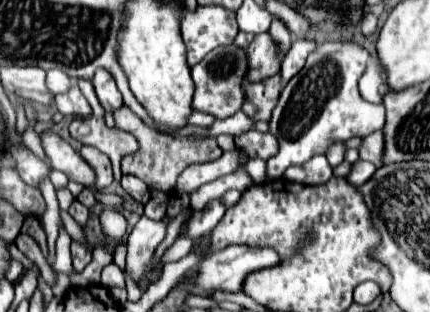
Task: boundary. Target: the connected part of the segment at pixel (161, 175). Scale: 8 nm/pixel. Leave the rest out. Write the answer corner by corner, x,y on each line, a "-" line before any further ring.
121,106
119,110
115,110
113,118
115,118
115,126
119,126
125,132
131,132
141,146
141,150
135,156
125,156
123,174
133,174
133,176
141,178
149,188
153,188
157,192
175,190
177,176
187,166
197,164
197,162
211,162
211,160
217,160
223,154
223,150
217,146
215,138
193,140
193,138
175,138
175,136
159,134
159,132
151,130
147,124
143,124
127,106

